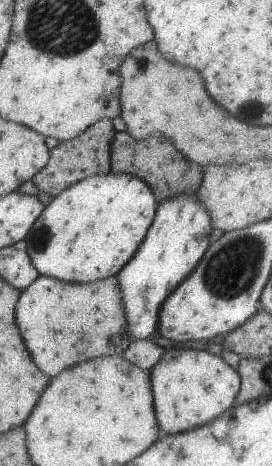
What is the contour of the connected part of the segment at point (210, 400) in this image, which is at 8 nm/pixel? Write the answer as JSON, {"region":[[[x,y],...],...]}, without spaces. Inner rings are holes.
{"region":[[[167,348],[148,374],[155,419],[161,434],[184,432],[211,421],[231,407],[240,386],[236,369],[207,350]]]}

